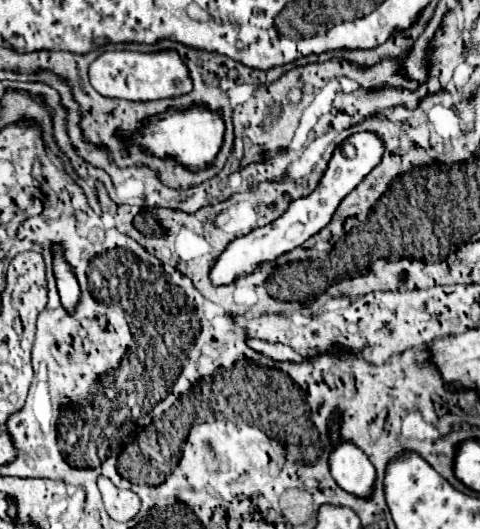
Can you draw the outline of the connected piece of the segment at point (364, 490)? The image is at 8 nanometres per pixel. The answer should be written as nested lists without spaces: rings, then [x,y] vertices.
[[[334,412],[328,420],[328,438],[332,440],[332,452],[328,458],[330,474],[340,488],[356,496],[368,496],[376,478],[376,470],[368,456],[352,444],[352,440],[342,438],[340,434],[342,412]]]

